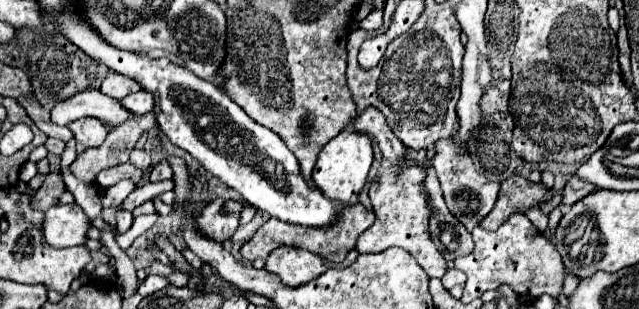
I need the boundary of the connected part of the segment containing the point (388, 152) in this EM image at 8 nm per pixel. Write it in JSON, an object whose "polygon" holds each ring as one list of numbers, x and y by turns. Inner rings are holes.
{"polygon":[[369,107,361,115,357,115,353,119,353,127,365,129,367,135,373,135,377,139,377,143,381,147,381,155,383,155,377,177,373,179,373,183,369,187,371,207,373,209,397,209,397,211,391,211,397,215,395,219,379,217,379,215,375,217,373,225,358,237,357,251,359,253,379,253,389,247,401,247,417,259,417,263,423,267,423,271,429,277,441,279,447,271,447,263,441,257,441,253,437,251,437,247,433,245,431,235,429,235,431,203,429,203,429,195,425,191,425,167,419,165,417,161,405,161,405,153,407,153,405,145,395,137,395,133,385,123,385,117,375,107]]}

